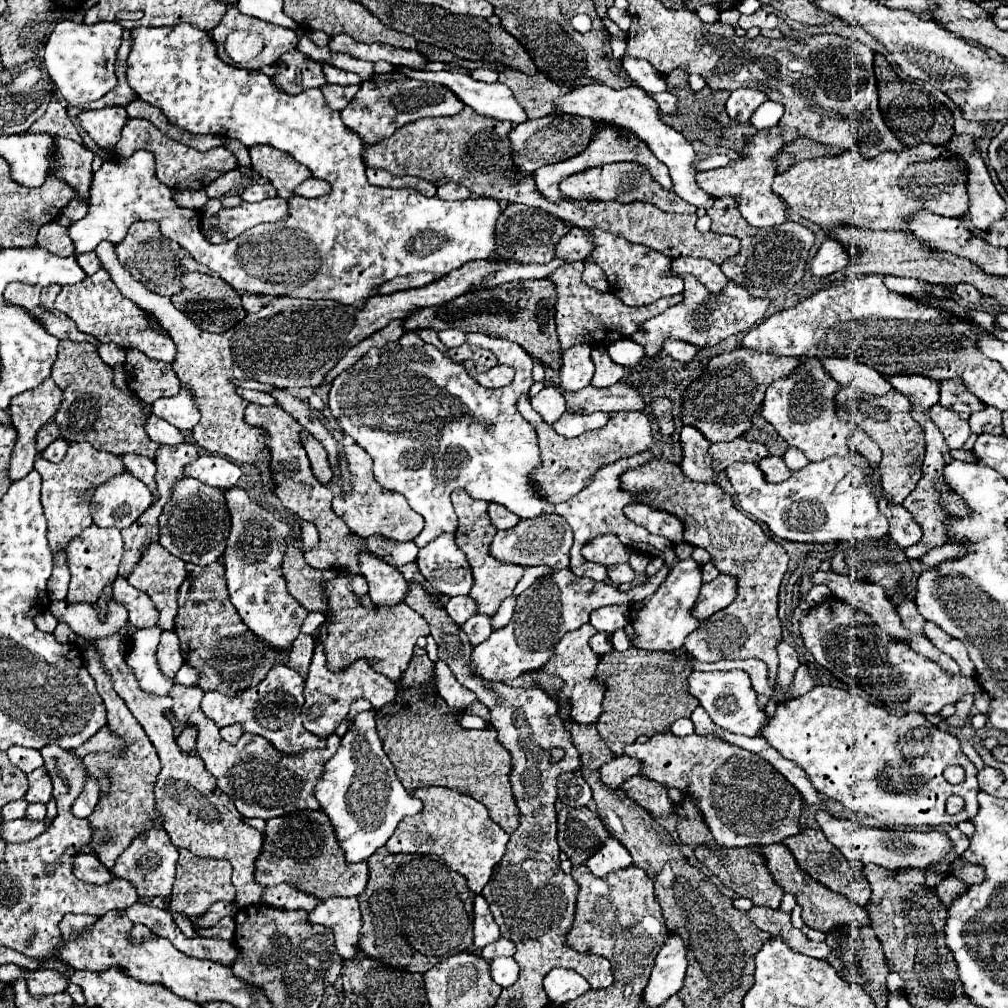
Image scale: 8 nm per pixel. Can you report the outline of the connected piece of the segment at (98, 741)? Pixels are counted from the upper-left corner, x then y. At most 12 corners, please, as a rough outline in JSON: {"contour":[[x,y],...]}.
{"contour":[[105,725],[87,743],[69,753],[83,759],[87,753],[121,755],[125,741]]}

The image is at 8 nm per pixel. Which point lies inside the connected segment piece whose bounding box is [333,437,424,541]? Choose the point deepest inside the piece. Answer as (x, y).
(369, 509)

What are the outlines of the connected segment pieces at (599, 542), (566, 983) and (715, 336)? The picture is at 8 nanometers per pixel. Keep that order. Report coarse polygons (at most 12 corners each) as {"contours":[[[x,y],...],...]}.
{"contours":[[[615,535],[595,537],[583,557],[601,565],[629,563],[631,549]],[[553,969],[543,983],[553,1005],[581,997],[591,985],[571,969]],[[691,275],[685,299],[631,337],[657,355],[665,339],[697,347],[751,329],[769,299],[729,283],[711,295]]]}

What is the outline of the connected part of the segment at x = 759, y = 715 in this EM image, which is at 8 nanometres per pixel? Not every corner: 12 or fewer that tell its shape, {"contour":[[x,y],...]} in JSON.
{"contour":[[745,671],[689,675],[711,721],[757,737],[769,719]]}

